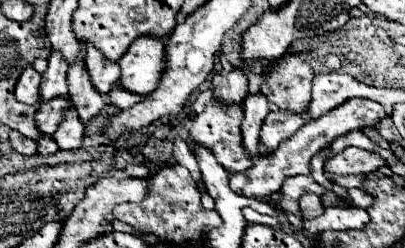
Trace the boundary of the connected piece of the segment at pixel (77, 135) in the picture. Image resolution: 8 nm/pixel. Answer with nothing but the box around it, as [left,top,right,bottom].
[54,97,84,149]

